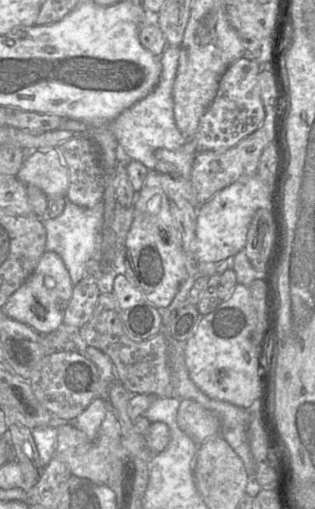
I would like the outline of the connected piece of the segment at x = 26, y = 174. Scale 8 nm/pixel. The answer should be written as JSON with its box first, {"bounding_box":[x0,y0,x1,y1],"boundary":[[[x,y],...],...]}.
{"bounding_box":[16,148,69,197],"boundary":[[[57,148],[28,152],[16,177],[25,185],[38,187],[47,197],[65,195],[69,184],[68,170]]]}

